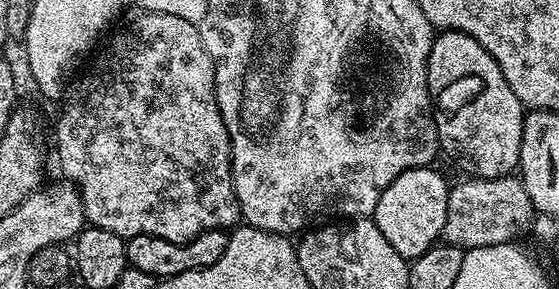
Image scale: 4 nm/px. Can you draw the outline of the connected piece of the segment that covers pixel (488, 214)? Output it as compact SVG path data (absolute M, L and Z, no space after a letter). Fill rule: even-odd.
M519 177L467 179L469 182L456 183L447 196L446 222L443 224L441 239L454 247L470 250L474 247L490 247L494 244L512 242L524 233L536 218L532 201Z

